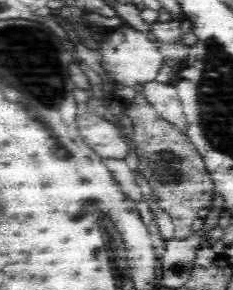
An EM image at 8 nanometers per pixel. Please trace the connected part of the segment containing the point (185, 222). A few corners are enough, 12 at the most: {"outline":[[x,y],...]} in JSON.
{"outline":[[144,95],[128,105],[138,169],[174,223],[194,233],[214,181],[190,137]]}

